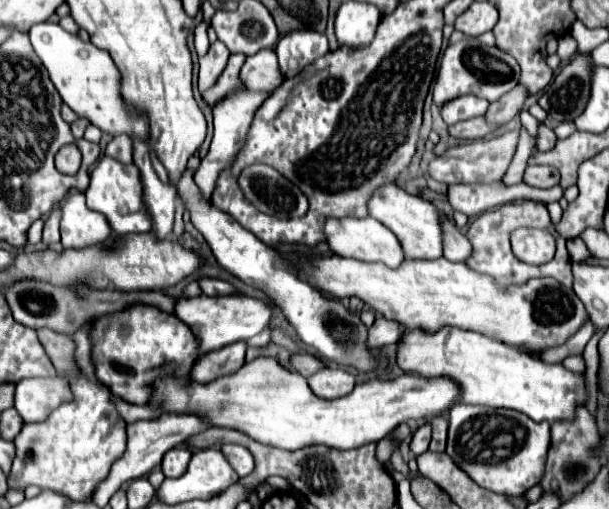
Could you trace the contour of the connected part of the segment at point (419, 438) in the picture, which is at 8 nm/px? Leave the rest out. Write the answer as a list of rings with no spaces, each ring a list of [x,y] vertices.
[[[425,423],[425,425],[421,425],[421,427],[415,431],[413,441],[411,441],[411,451],[413,451],[415,455],[425,453],[427,447],[429,447],[429,441],[431,441],[431,425]]]

